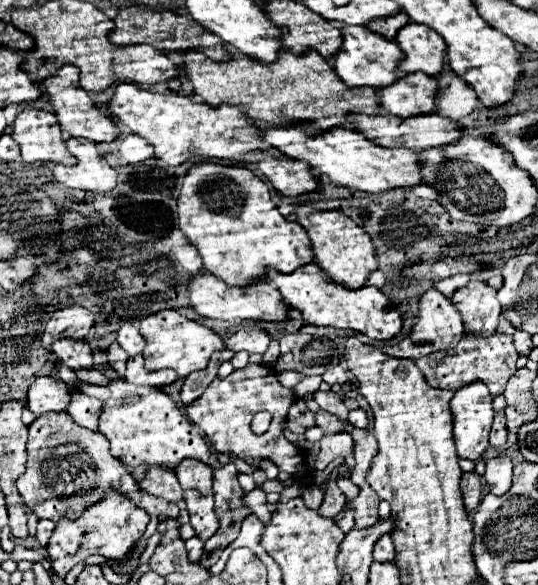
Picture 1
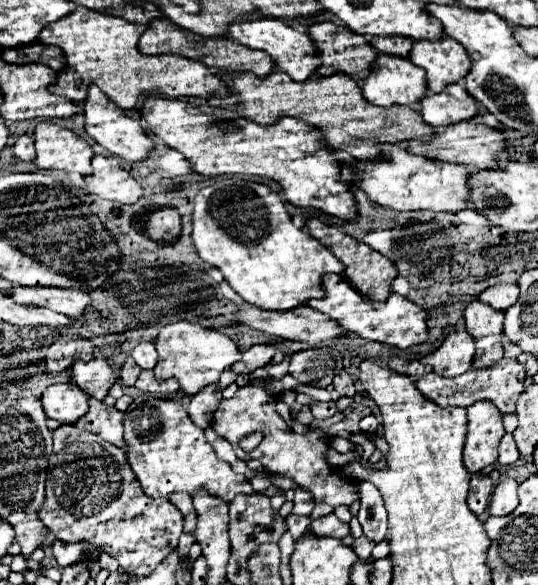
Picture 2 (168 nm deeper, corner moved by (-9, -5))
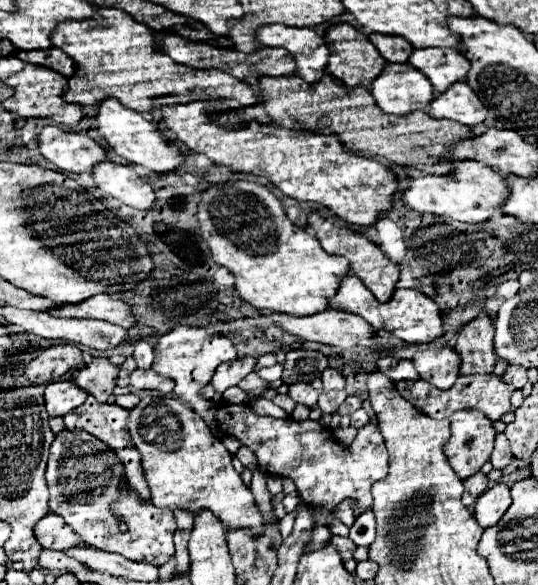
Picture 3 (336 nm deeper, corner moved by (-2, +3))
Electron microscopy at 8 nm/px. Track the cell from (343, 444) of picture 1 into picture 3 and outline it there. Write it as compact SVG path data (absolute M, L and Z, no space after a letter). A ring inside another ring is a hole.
M366 511L366 513L362 513L362 517L358 517L354 521L348 537L354 541L354 545L370 545L374 541L374 529L376 529L374 513Z

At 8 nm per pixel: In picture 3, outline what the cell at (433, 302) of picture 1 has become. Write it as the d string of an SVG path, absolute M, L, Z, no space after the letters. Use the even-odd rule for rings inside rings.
M442 347L438 351L418 351L412 363L420 379L432 383L434 387L446 391L458 379L458 355L456 351Z

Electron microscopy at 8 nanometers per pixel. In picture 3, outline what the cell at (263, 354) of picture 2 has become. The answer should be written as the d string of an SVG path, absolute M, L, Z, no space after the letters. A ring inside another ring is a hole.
M244 357L244 359L236 359L230 363L222 363L222 367L218 367L218 371L214 373L210 385L214 387L216 393L224 393L226 389L238 385L256 365L254 357Z

